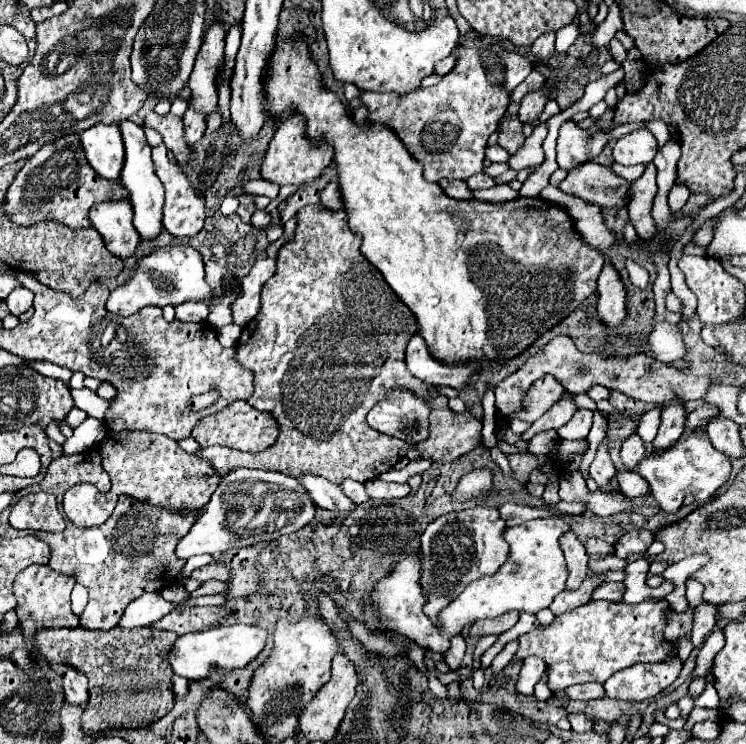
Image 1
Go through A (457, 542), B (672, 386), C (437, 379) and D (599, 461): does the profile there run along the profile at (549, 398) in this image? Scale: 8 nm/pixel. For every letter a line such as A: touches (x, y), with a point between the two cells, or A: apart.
A: apart
B: touches (529, 386)
C: apart
D: apart

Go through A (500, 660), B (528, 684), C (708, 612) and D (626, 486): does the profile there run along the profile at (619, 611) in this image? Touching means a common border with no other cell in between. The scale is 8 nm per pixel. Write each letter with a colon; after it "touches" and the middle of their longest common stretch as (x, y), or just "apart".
A: touches (516, 649)
B: touches (538, 658)
C: touches (692, 622)
D: apart

